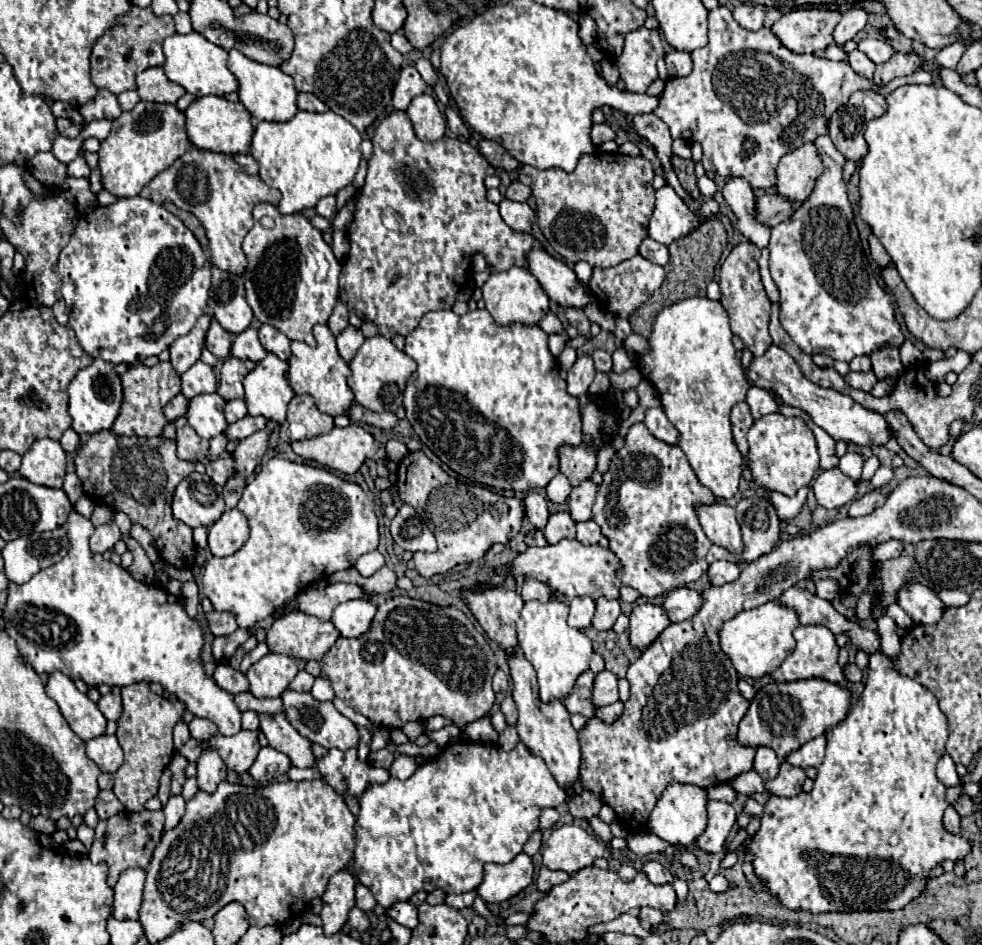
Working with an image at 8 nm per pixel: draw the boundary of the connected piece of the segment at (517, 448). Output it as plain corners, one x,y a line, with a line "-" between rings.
438,310
438,312
428,312
420,320
418,328
406,336
406,346
404,352
418,364
416,372
412,374
412,380
408,380
406,392
404,392
404,410
406,418
412,424
414,432
420,436
420,440
454,472
460,476
466,476
470,480
476,480
484,486
498,488
498,490
514,490
514,492
528,492
534,488
544,488
558,472
560,472
560,458
558,458
558,448
560,446
580,446
582,442
582,420
580,420
580,408
578,400
566,392
566,382
558,374
558,360
550,354
548,350
548,334
542,332
538,326
528,326
528,324
510,324
510,326
500,326
494,322
494,318
488,314
488,310
474,310
466,312
464,316
454,314
452,310

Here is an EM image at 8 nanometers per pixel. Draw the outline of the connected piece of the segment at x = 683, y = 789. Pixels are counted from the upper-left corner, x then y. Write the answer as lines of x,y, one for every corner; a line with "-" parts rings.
670,784
662,792
654,810
650,812
650,818
646,822
648,832
652,832
654,836
658,836
674,846
694,844
706,826
706,800
708,800
708,796
706,796
704,788
698,788
692,784

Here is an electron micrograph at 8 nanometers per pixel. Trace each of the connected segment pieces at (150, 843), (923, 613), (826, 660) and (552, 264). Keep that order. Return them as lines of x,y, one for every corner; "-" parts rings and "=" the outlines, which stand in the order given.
144,810
140,814
120,812
116,816
110,816
108,820
98,822
94,844
92,844
88,858
92,862
106,862
108,864
108,868
110,868
108,884
114,886
118,882
118,876
126,868
136,868
136,866
146,868
148,866
148,858
152,856
156,842
160,842
162,832
164,832
164,812
162,810
158,810
158,812
=
910,584
898,592
898,604
916,624
936,624
944,614
944,602
922,584
=
808,624
808,626
798,626
794,630
796,638
796,648
794,652
770,674
774,682
790,682
790,680
802,680
802,678
822,678
830,680
834,684
846,686
846,678
842,674
842,668
838,664
838,644
836,636
822,624
=
534,248
526,252
526,264
528,272
536,276
544,292
556,304
582,308
588,302
592,302
590,290
576,280
574,270
570,270
562,260
554,260
544,250

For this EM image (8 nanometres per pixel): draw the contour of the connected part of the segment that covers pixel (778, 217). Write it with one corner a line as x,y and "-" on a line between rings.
764,194
756,202
756,222
766,228
774,228
780,222
788,220
792,212
792,204
786,198
780,198
778,194

